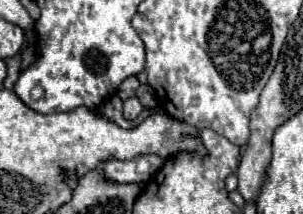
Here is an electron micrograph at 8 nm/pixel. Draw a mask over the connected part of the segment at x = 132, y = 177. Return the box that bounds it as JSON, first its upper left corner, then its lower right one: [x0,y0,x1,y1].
[101,154,165,184]

